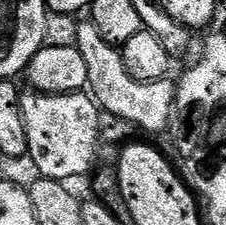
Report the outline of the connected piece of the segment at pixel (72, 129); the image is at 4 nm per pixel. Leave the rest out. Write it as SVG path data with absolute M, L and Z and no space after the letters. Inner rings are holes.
M28 91L21 96L20 110L26 123L28 157L36 164L36 173L55 181L71 182L71 177L93 172L100 138L101 110L87 92L37 93Z

